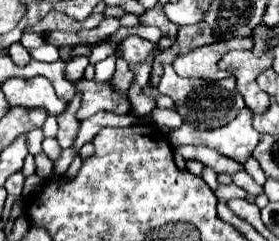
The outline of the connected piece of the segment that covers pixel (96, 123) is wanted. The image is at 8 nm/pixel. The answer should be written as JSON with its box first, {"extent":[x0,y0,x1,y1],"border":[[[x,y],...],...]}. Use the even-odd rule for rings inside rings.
{"extent":[66,113,138,175],"border":[[[96,113],[92,115],[90,119],[82,121],[80,129],[78,129],[78,135],[74,139],[74,151],[76,151],[76,157],[74,161],[70,163],[70,169],[66,175],[76,175],[78,173],[78,167],[82,165],[82,159],[80,159],[80,149],[84,143],[92,141],[94,135],[102,129],[102,127],[128,127],[128,125],[134,125],[138,123],[138,119],[132,115],[132,113],[126,113],[126,115],[116,115],[116,113]]]}

